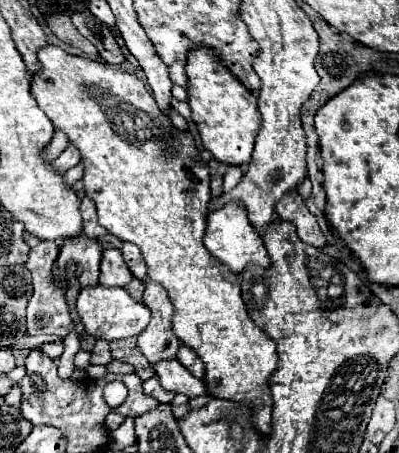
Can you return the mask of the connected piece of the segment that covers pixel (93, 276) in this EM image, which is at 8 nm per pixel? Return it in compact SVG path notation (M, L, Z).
M73 237L73 241L63 241L57 265L67 267L69 263L77 263L81 267L81 275L77 281L81 287L95 287L99 283L99 261L101 261L101 245L97 239L85 237Z

